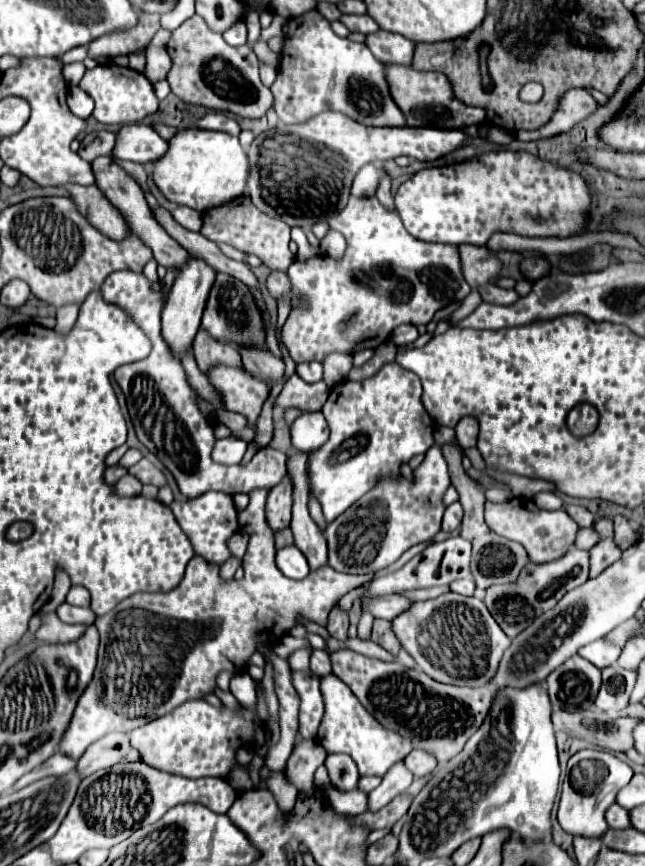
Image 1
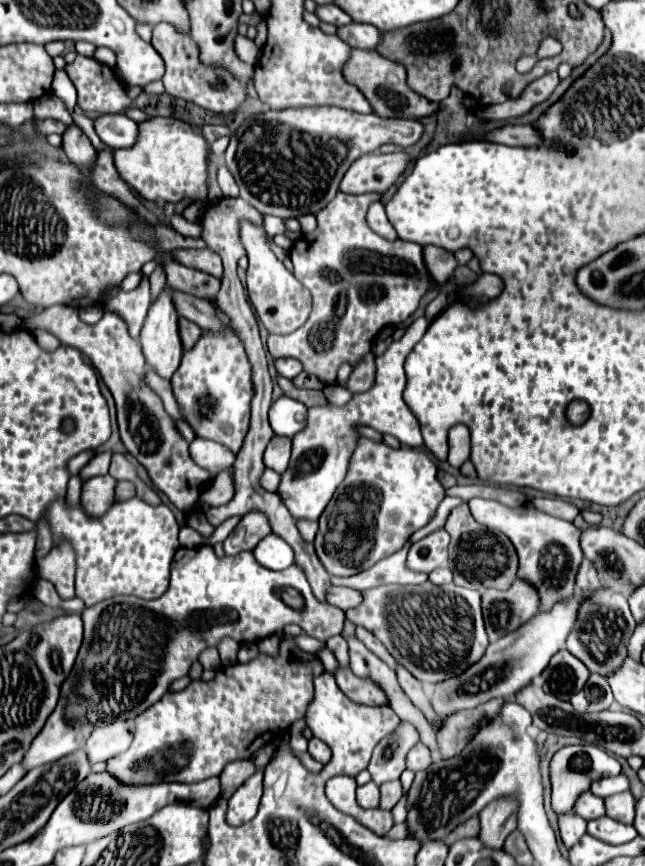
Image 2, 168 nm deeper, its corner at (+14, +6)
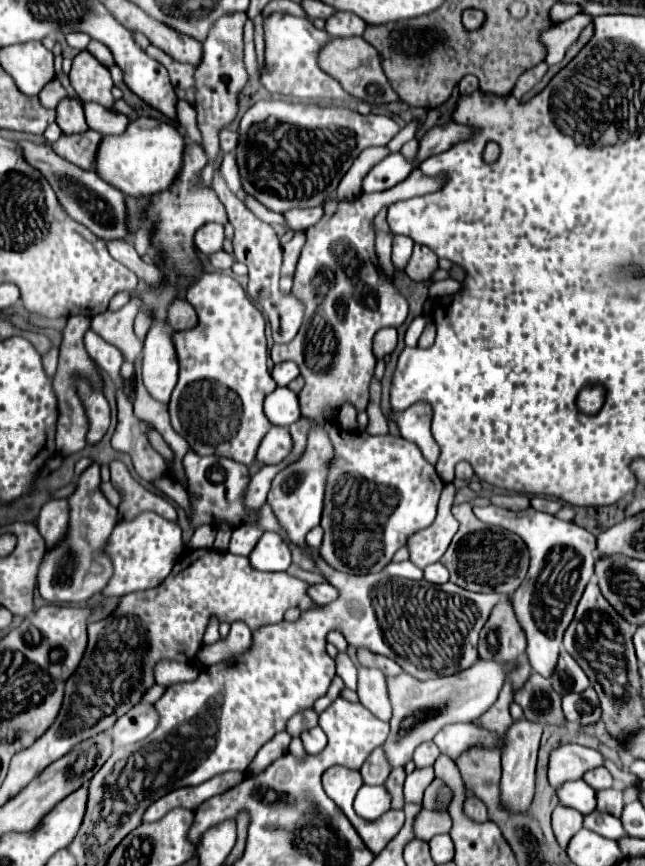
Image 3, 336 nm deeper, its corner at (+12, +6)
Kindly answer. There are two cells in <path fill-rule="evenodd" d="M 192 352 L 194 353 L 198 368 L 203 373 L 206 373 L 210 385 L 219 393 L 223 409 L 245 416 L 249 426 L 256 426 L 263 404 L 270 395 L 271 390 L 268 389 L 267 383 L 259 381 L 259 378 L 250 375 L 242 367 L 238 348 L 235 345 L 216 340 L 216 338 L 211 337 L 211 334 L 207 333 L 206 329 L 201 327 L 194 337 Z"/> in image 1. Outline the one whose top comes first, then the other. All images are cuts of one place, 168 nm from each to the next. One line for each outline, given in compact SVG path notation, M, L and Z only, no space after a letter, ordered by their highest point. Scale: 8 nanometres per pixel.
M203 327L198 329L194 337L192 352L194 353L198 368L203 373L216 366L216 364L232 365L235 367L242 366L238 348L235 345L216 340Z
M216 364L205 373L210 385L220 395L223 409L245 416L249 426L256 426L271 392L267 383L247 373L242 366Z

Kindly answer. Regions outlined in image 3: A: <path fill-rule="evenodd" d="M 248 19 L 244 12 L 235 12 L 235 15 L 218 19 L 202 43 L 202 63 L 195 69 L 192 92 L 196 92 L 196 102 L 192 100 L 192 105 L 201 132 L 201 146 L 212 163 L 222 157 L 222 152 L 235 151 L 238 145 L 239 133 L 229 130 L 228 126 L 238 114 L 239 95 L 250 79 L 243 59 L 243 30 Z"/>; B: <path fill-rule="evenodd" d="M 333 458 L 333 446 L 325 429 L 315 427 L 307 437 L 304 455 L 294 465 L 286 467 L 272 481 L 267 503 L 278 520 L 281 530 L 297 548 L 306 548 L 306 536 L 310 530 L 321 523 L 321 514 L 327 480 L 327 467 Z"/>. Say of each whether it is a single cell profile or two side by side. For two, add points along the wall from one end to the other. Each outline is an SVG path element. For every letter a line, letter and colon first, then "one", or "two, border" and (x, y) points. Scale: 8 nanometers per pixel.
A: two, border (227, 127), (218, 136), (222, 151)
B: one

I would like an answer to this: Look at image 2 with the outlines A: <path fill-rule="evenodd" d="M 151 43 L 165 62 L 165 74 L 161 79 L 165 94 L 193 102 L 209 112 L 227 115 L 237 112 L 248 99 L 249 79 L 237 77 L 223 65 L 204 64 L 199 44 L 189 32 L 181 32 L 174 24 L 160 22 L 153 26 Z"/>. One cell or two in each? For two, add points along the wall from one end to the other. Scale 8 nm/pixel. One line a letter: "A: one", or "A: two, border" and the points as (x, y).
A: one

